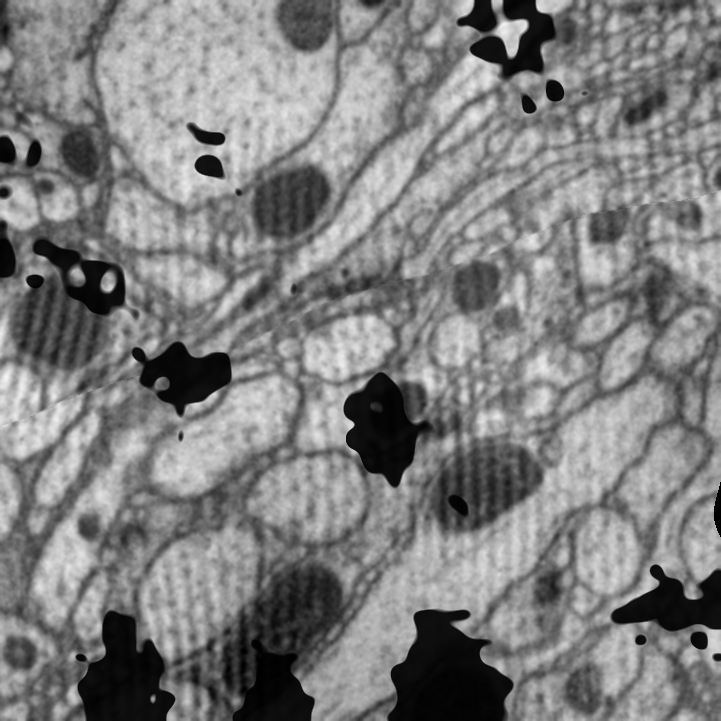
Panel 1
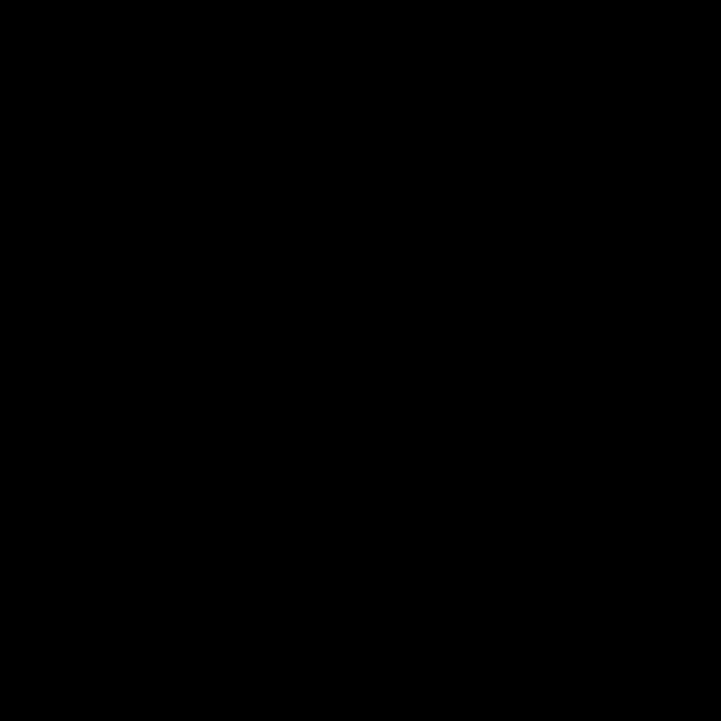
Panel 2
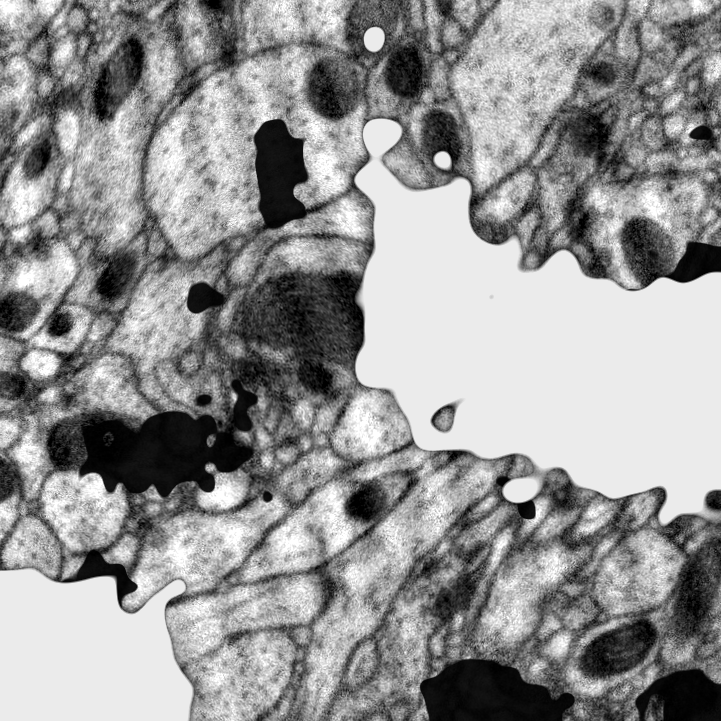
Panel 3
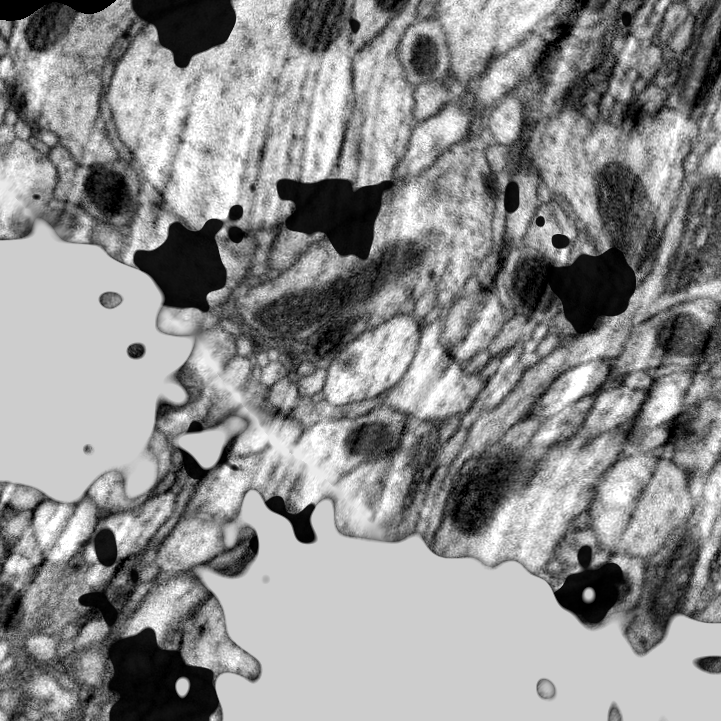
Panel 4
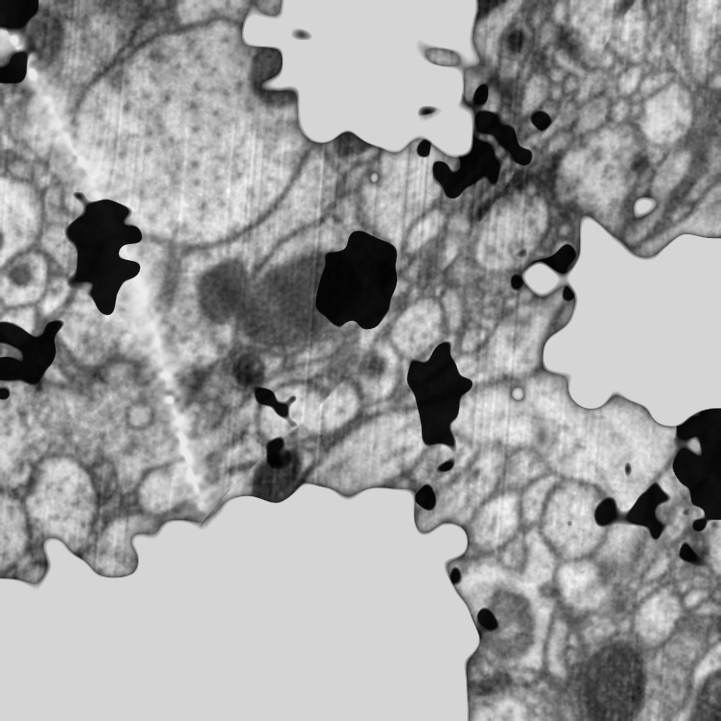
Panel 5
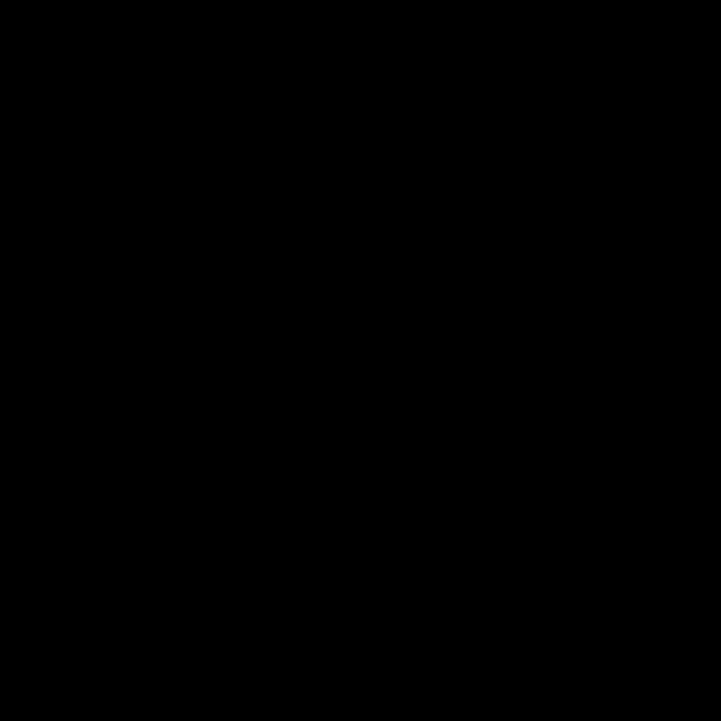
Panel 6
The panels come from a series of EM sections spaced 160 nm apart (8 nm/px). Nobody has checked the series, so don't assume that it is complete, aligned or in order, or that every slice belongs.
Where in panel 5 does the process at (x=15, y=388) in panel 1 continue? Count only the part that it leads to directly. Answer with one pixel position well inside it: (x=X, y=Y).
(x=61, y=503)

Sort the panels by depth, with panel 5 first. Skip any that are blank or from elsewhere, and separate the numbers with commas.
5, 3, 4, 1

